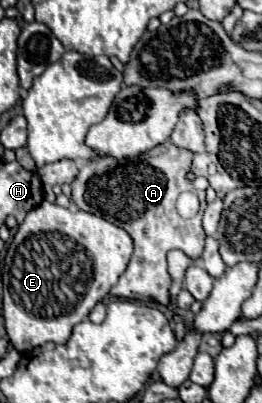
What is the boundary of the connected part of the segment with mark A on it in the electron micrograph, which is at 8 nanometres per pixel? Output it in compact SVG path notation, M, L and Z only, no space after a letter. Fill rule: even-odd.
M167 141L139 157L125 159L121 163L111 161L111 157L93 157L81 167L77 179L71 183L71 199L81 211L111 221L113 225L125 229L135 241L135 251L129 259L129 265L119 277L117 285L111 289L111 295L137 301L155 299L161 305L169 305L167 291L173 281L167 271L167 253L171 249L179 249L189 259L201 257L205 243L201 215L207 203L205 191L197 191L185 177L191 167L191 159L191 151L181 147L175 149L175 145ZM183 191L195 193L201 201L201 211L193 219L183 219L175 209L175 201Z

